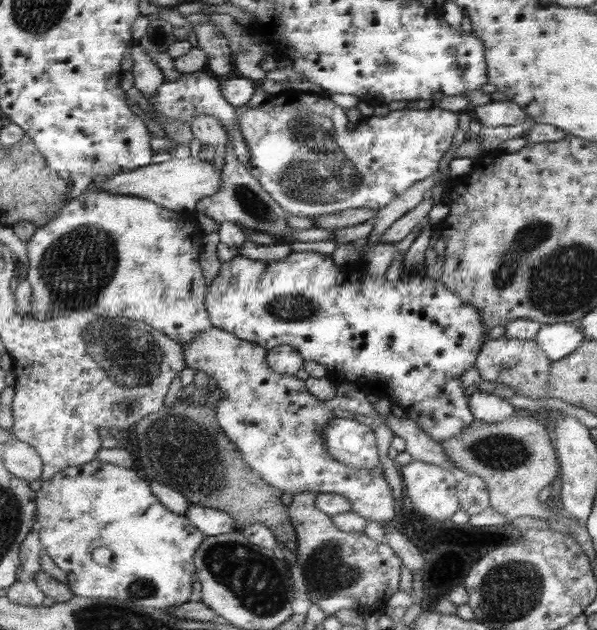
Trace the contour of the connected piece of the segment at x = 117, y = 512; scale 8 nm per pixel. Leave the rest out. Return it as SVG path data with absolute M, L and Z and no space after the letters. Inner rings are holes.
M99 459L61 470L51 480L43 480L37 494L37 519L33 529L38 533L42 549L65 573L74 596L121 599L139 607L167 609L189 602L193 593L193 577L198 573L194 556L206 539L184 515L172 513L133 469L103 463ZM97 547L111 551L111 562L103 566L93 560Z

